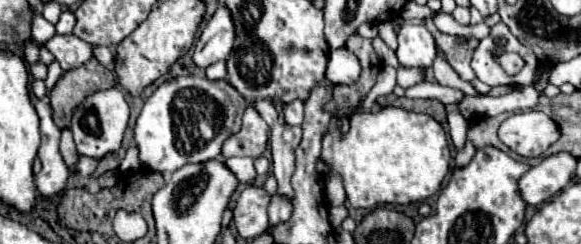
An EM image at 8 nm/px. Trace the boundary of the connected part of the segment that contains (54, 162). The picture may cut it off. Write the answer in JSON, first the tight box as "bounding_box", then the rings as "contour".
{"bounding_box":[34,100,70,198],"contour":[[[34,100],[34,108],[40,116],[40,134],[42,144],[38,150],[38,158],[42,160],[42,172],[36,176],[36,188],[42,196],[52,198],[66,188],[70,170],[66,168],[58,144],[60,144],[60,128],[52,122],[52,110],[46,100]]]}

